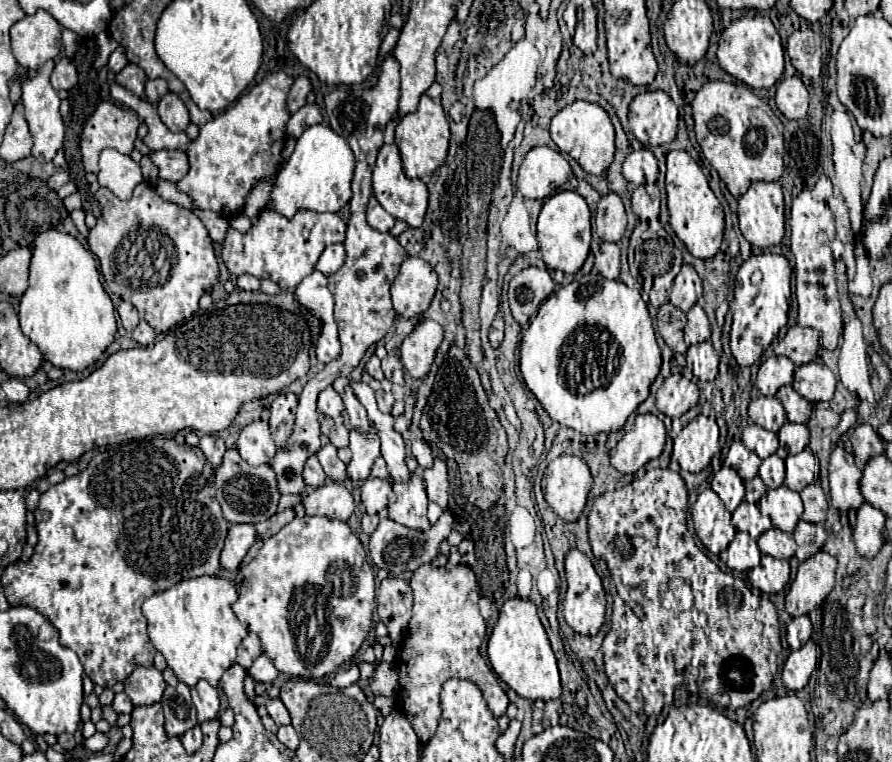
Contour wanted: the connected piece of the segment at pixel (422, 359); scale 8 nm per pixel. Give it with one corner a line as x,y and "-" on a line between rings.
423,318
415,324
413,332
401,344
401,362
413,378
421,378
429,372
441,342
443,326
439,322

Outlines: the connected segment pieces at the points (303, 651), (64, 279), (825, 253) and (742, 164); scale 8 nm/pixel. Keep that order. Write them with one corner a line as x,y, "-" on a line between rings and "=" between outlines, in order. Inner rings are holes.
323,516
295,518
279,534
265,540
257,556
239,570
237,592
239,598
233,604
233,612
247,624
249,632
261,638
263,652
279,672
305,680
323,678
351,662
371,628
375,608
375,576
359,538
345,522
=
59,230
39,232
35,236
31,252
33,256
29,264
29,288
21,296
21,304
19,304
21,330
41,350
45,360
49,360
53,366
81,372
87,366
97,362
97,358
113,342
113,336
117,332
115,308
99,280
95,256
77,238
=
809,190
793,198
791,206
791,252
795,256
795,296
799,304
799,326
811,326
819,332
819,344
825,350
835,350
843,332
841,306
835,286
835,262
829,242
835,238
833,212
825,202
813,200
=
713,80
701,86
693,100
695,136
703,156
727,184
733,198
739,198
751,182
779,180
783,174
783,124
745,84

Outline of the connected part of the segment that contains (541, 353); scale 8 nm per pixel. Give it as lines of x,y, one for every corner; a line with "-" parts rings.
595,270
585,274
585,276
581,276
581,278
575,278
571,284
563,286
557,294
551,294
541,304
537,316
529,320
529,328
523,332
523,340
521,340
521,374
523,374
523,380
525,380
527,388
541,402
541,406
547,410
551,420
559,422
561,426
573,428
573,430
577,430
581,434
599,434
599,432
611,432
611,430
623,428
627,418
649,396
649,386
657,378
659,368
661,368
661,352
657,348
657,340
655,340
655,332
653,332
653,322
651,322
651,316
647,312
647,304
643,302
639,290
629,288
629,286
625,286
619,280
607,280
605,276
601,276

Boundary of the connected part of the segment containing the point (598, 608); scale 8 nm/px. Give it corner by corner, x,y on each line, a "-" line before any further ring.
577,548
569,550
565,556
565,574
567,574
567,592
563,600
563,616
575,632
593,636
597,634
597,630
605,620
605,590
601,578
597,576
591,560

